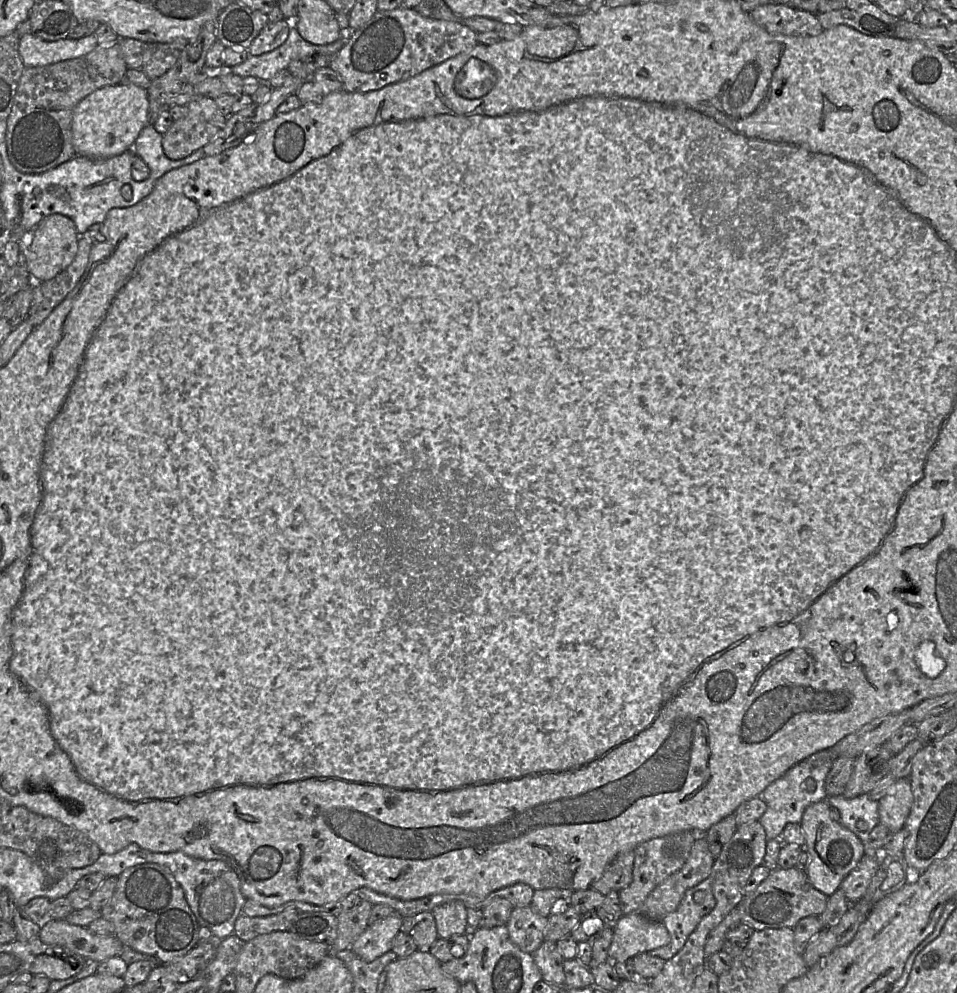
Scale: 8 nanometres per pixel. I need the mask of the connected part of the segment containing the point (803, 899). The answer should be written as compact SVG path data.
M795 866L788 869L777 868L770 872L769 876L751 893L747 894L738 903L741 922L751 926L754 930L771 928L794 928L797 923L809 916L819 916L825 910L828 897L813 887L806 872L797 869Z

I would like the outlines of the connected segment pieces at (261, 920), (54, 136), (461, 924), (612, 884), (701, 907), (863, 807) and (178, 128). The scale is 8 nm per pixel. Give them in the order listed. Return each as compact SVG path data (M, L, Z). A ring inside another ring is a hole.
M291 908L279 914L264 917L249 917L242 914L235 922L233 934L248 942L259 935L286 931L300 912L296 908Z
M117 43L96 46L88 54L37 67L25 67L6 119L6 146L11 164L25 174L40 174L77 156L72 143L75 106L94 91L119 84L128 67Z
M455 900L436 906L431 912L435 918L439 938L466 935L467 907Z
M628 851L618 855L604 870L591 887L604 896L612 891L620 891L632 881L635 852Z
M707 878L698 885L686 890L677 909L662 918L671 941L668 945L651 950L651 956L670 960L686 943L688 937L694 932L704 916L715 907L716 900L711 889L711 879ZM704 891L705 897L701 903L694 901L694 894Z
M841 794L828 797L826 800L830 808L839 811L840 823L855 833L862 842L879 823L878 801L872 800L868 794L850 799Z
M196 95L187 106L188 114L175 120L162 135L164 153L171 160L183 159L203 148L226 124L227 117L212 98Z

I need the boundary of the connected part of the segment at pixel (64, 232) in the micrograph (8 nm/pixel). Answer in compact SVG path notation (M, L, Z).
M62 214L45 217L24 241L24 256L31 278L35 282L52 279L73 261L78 249L79 233L72 219Z

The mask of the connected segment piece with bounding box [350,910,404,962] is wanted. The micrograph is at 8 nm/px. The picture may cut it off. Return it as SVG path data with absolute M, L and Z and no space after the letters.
M394 910L390 916L368 926L350 949L365 962L372 962L392 948L392 941L401 931L403 917Z

